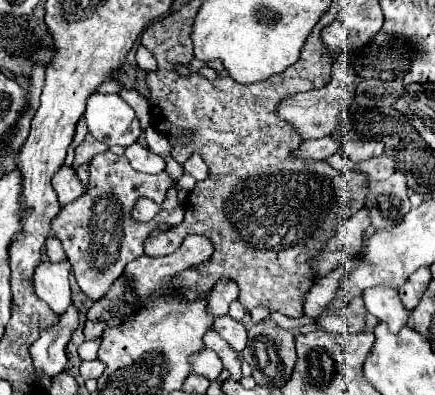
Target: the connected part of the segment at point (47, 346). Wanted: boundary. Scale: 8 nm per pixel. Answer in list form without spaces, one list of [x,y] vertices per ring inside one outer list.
[[[71,304],[57,322],[43,328],[39,338],[31,344],[29,352],[33,358],[35,372],[41,378],[53,378],[67,368],[67,344],[79,326],[79,308]]]

